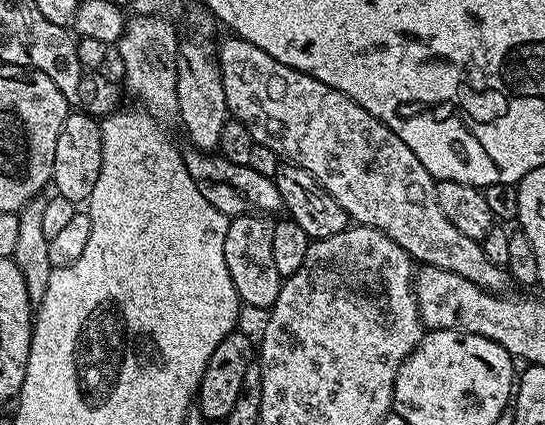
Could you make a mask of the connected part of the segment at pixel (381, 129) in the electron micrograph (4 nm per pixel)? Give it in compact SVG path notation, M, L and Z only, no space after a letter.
M228 36L224 43L219 43L218 61L229 115L246 124L246 132L250 132L258 146L270 148L291 165L310 172L310 176L314 176L314 180L318 180L318 184L322 184L322 188L326 188L326 192L342 204L353 223L382 231L417 263L466 276L470 284L478 284L478 288L483 290L507 291L507 286L510 286L507 269L490 264L484 255L483 245L477 239L462 236L462 232L446 220L446 212L442 212L436 195L437 179L422 168L422 160L418 160L418 156L414 156L414 152L398 140L390 126L366 112L366 108L359 106L350 96L330 88L330 84L322 84L322 80L306 72L298 72L274 60L274 56L262 52L262 48L253 42Z

